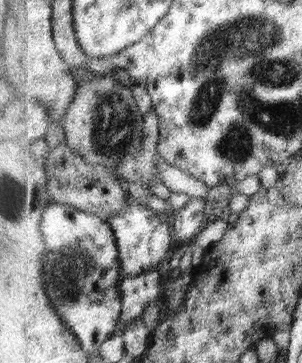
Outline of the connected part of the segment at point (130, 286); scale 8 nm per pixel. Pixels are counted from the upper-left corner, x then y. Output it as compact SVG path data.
M153 267L148 273L143 273L138 277L130 277L123 274L122 281L119 282L120 297L123 299L123 316L120 321L121 330L140 320L142 315L144 315L144 311L150 307L150 303L158 299L158 295L161 298L158 303L164 299L165 295L163 295L160 285L162 285L162 275L158 273L158 267Z

